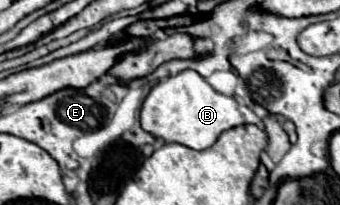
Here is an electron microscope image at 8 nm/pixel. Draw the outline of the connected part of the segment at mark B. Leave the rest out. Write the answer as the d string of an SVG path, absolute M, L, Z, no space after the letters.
M182 70L176 76L160 80L148 92L140 110L140 126L154 138L160 138L164 142L176 142L194 150L210 148L224 130L240 124L262 126L262 120L236 98L224 96L210 88L210 84L206 84L206 80L194 70Z

